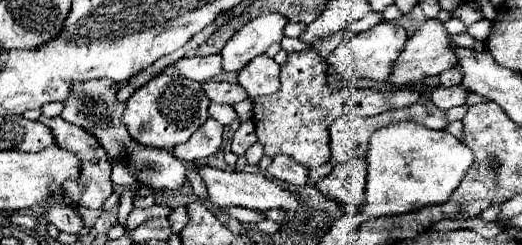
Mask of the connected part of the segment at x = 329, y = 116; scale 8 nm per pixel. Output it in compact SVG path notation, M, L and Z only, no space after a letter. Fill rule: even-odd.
M305 49L289 53L287 61L281 65L279 91L253 99L253 123L265 155L275 157L283 153L311 169L331 159L329 127L341 115L373 117L387 109L413 105L417 99L419 91L415 87L393 87L389 91L381 91L375 87L347 87L337 81L329 81L327 61L315 49Z

